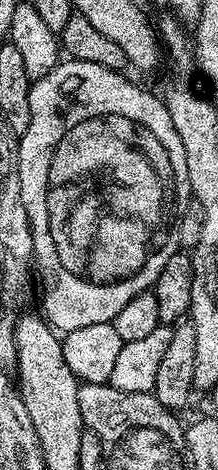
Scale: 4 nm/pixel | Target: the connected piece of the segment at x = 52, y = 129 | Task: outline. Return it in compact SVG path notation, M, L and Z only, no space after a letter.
M65 59L50 70L45 77L33 83L30 90L30 126L19 137L18 155L20 158L20 189L22 202L26 206L28 225L32 227L32 255L34 268L38 273L38 284L44 287L44 309L53 329L61 333L79 330L81 326L110 324L112 319L138 294L149 291L155 285L158 274L170 262L176 252L181 251L178 238L178 222L190 206L192 187L186 174L186 150L178 139L178 130L166 110L163 99L144 88L139 88L132 80L127 80L124 72L106 70L106 66L94 66L94 62Z

